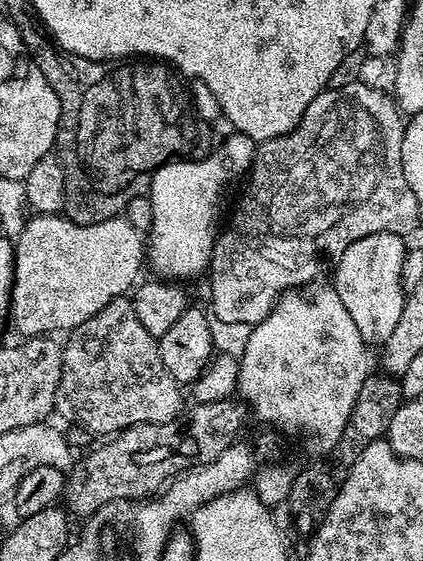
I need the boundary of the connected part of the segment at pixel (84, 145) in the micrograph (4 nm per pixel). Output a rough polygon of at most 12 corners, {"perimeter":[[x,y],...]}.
{"perimeter":[[19,30],[59,97],[63,215],[192,149],[199,123],[164,62],[84,59]]}

